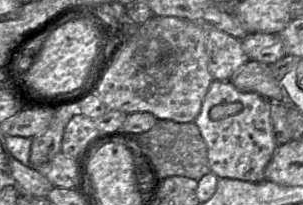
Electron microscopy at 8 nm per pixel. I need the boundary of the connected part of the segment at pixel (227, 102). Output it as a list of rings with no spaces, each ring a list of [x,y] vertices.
[[[212,81],[194,120],[207,144],[212,173],[219,178],[249,182],[265,179],[265,168],[278,147],[270,111],[269,99],[240,91],[231,81]]]

